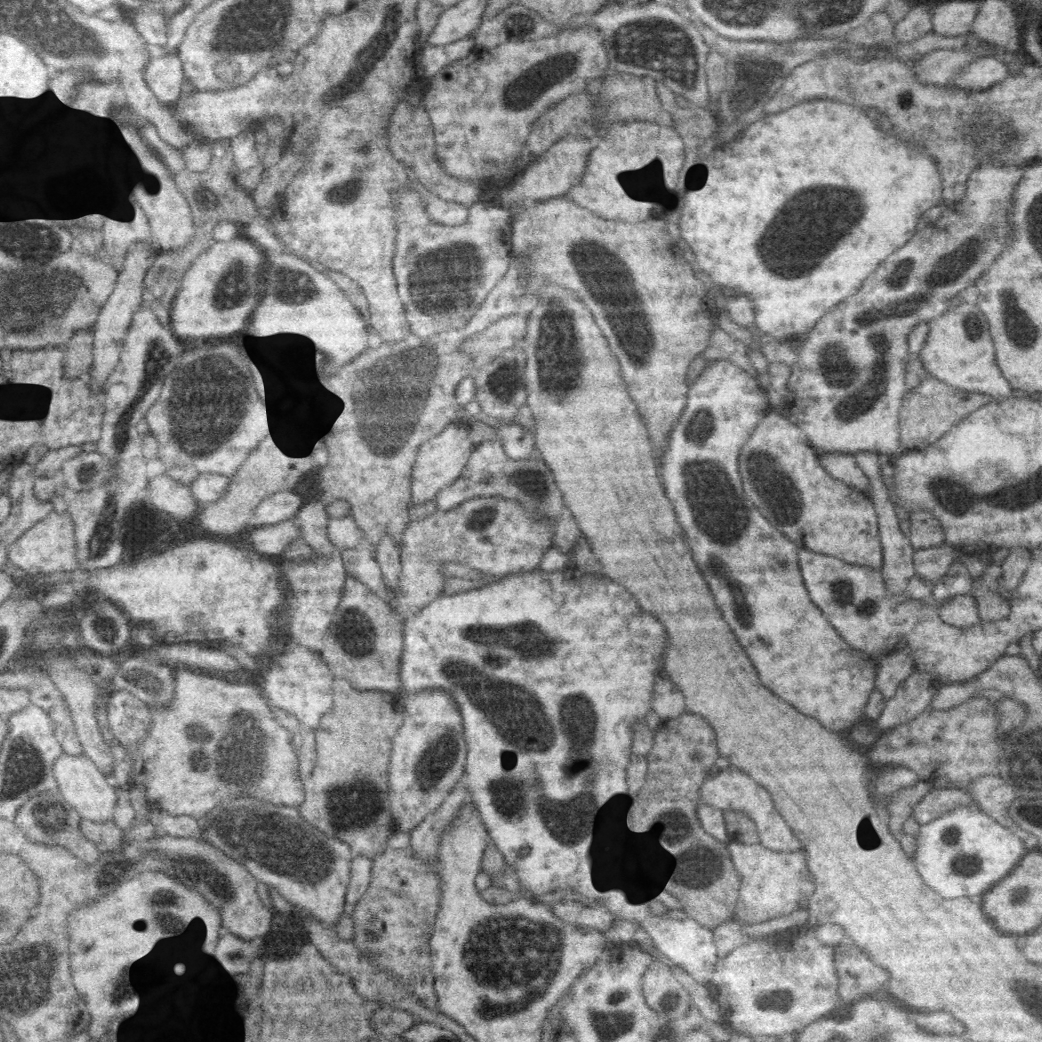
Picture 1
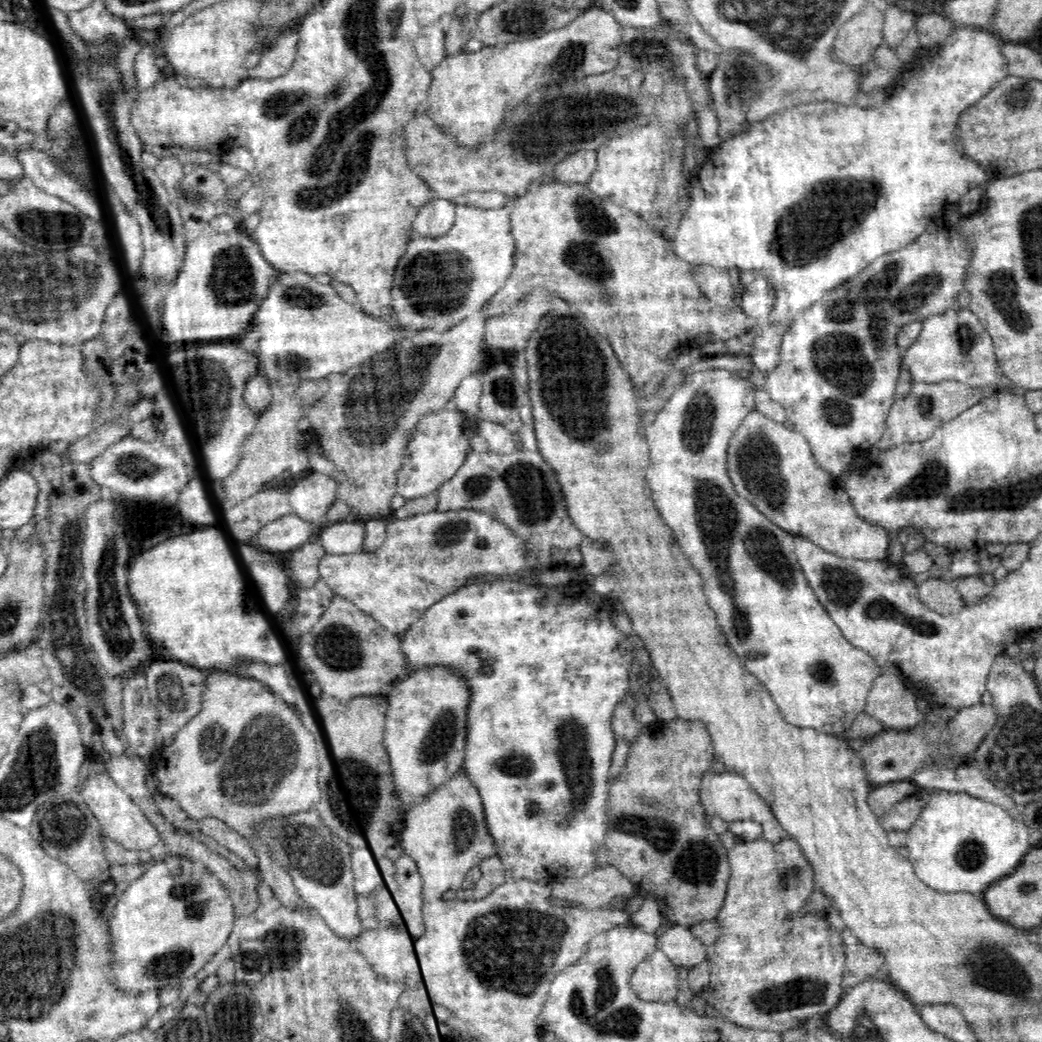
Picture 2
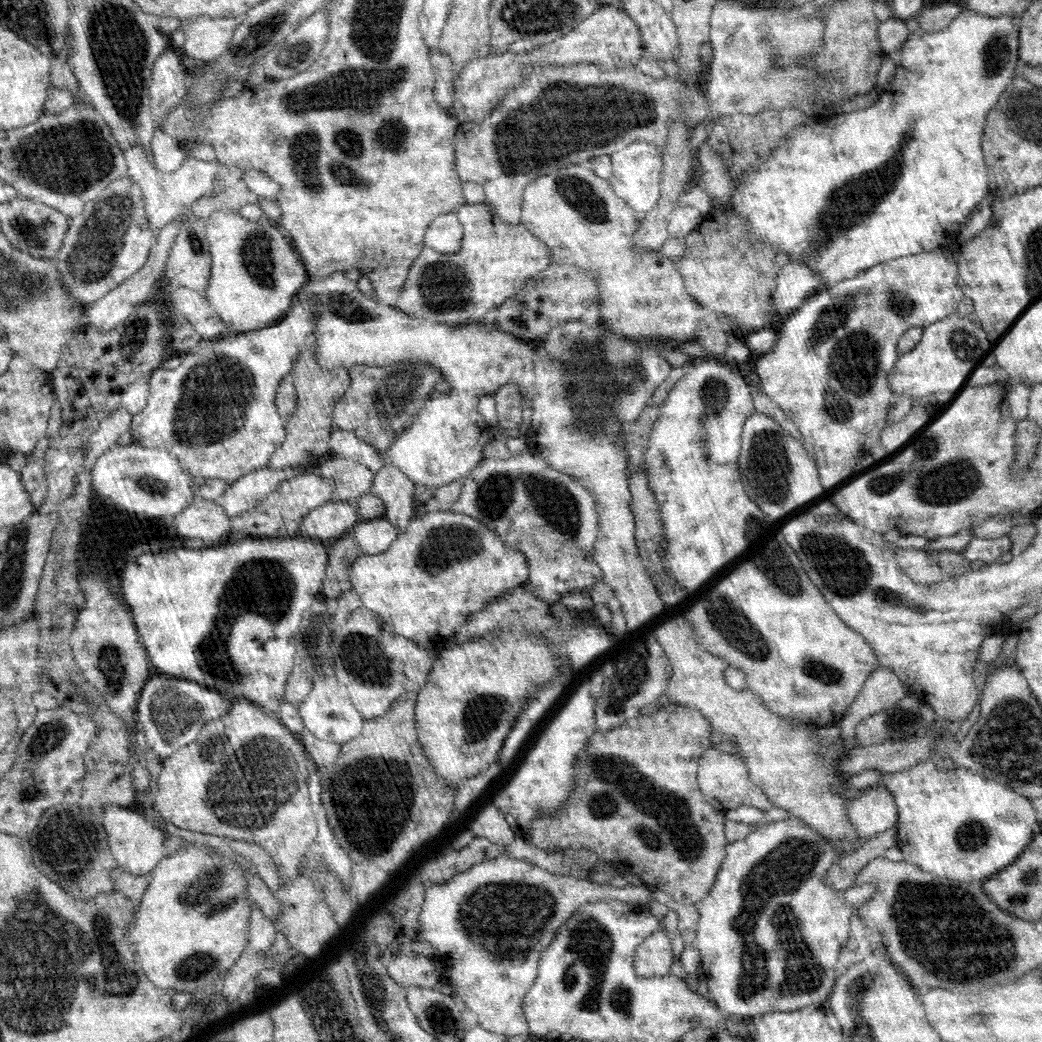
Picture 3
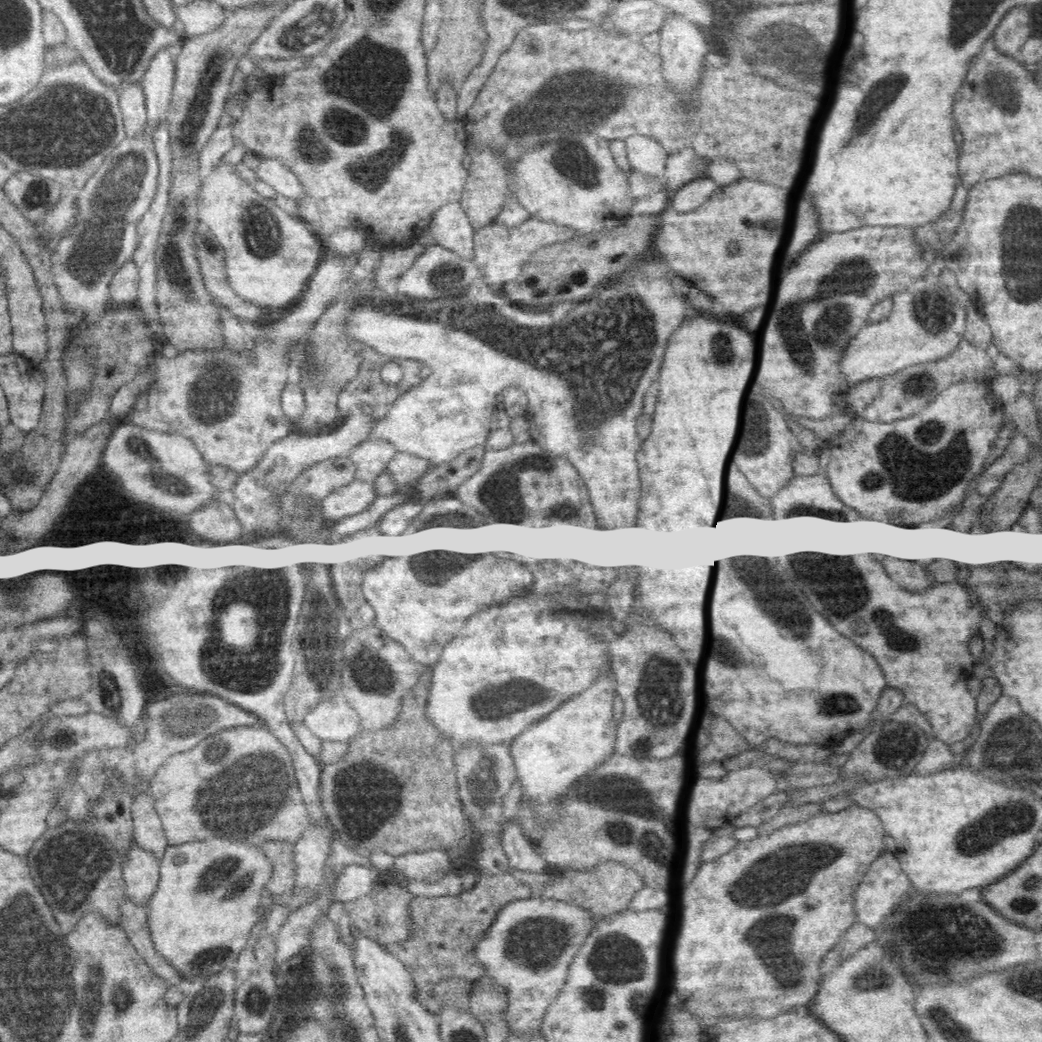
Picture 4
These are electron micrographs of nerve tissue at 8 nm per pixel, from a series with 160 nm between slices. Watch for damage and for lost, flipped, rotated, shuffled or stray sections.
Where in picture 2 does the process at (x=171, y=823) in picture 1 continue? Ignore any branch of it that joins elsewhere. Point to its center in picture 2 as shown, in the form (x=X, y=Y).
(x=213, y=828)

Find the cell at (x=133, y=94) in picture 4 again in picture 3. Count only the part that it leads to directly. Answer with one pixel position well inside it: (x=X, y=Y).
(x=164, y=193)

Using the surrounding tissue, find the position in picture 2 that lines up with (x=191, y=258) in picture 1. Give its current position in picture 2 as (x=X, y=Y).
(x=171, y=266)

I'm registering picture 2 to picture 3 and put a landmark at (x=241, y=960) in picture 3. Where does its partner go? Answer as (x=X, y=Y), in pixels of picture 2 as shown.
(x=233, y=940)

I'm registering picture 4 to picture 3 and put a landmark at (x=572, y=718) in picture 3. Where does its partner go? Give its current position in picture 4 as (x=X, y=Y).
(x=605, y=755)

